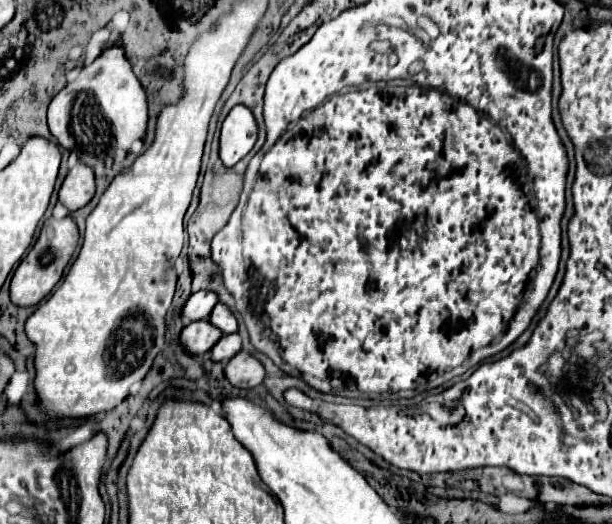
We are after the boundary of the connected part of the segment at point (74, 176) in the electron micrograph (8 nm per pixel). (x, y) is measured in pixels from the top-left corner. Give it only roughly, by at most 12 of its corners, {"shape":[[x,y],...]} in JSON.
{"shape":[[77,163],[59,197],[93,197],[95,175]]}

